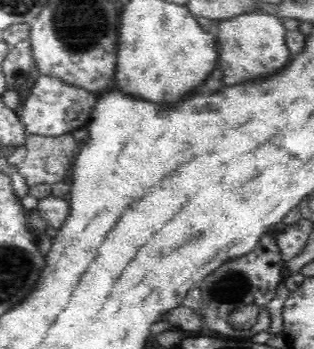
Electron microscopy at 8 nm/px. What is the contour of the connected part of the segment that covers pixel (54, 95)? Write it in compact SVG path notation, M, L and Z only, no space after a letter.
M40 75L26 98L19 116L27 135L62 136L86 127L99 94L78 88L53 76Z

